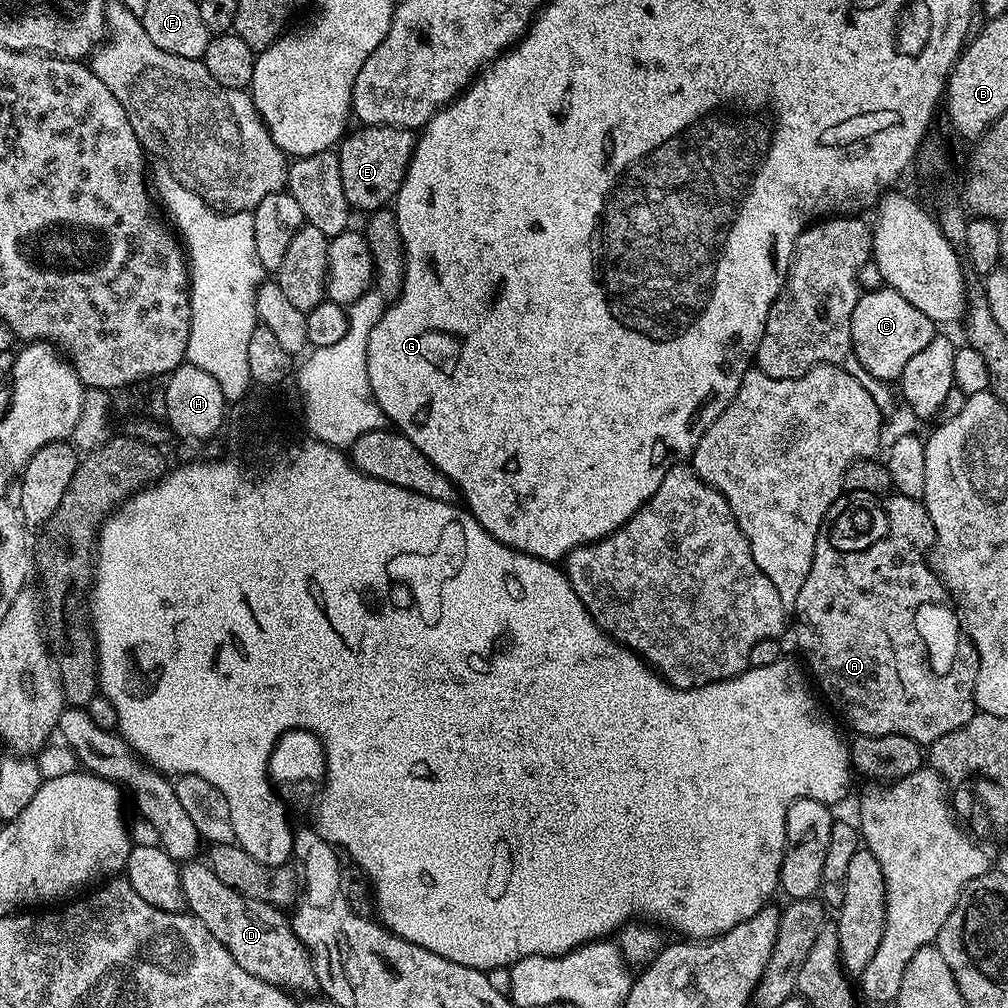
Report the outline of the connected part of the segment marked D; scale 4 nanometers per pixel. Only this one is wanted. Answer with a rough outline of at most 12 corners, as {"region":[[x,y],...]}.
{"region":[[207,863],[179,865],[185,909],[234,962],[315,993],[289,917],[230,890]]}

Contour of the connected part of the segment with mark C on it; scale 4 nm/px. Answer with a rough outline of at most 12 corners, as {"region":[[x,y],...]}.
{"region":[[881,286],[850,318],[851,355],[899,381],[938,334],[918,306]]}

